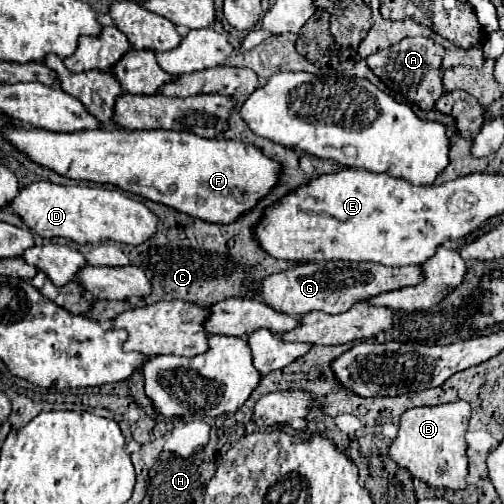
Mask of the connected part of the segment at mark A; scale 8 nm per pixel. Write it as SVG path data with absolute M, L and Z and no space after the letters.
M408 37L402 39L396 45L390 45L386 49L376 51L366 59L368 67L374 71L374 75L380 77L380 81L390 87L394 93L404 95L408 101L418 103L422 109L434 109L436 101L444 93L442 87L442 59L444 59L444 47L434 43L428 37Z

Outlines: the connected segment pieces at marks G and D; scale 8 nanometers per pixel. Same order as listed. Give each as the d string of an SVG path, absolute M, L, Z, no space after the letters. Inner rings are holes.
M346 261L300 263L290 271L270 275L270 279L262 283L262 297L270 307L288 315L306 315L310 311L324 311L336 315L348 311L358 301L368 301L380 293L418 285L422 281L424 281L422 267L382 267L380 263L346 263Z
M50 181L28 185L8 207L40 237L66 237L80 245L96 245L100 241L142 245L156 235L160 223L144 203L126 197L118 189L54 185Z

